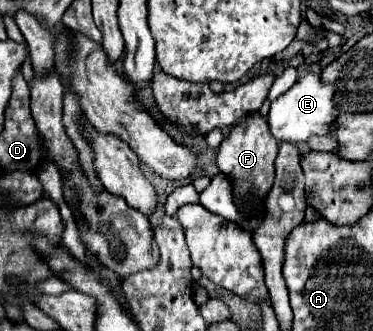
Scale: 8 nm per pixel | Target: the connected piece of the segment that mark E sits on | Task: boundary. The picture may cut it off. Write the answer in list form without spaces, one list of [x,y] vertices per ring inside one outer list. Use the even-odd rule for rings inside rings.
[[[309,73],[301,81],[297,81],[287,93],[283,93],[271,103],[271,109],[265,119],[267,119],[271,135],[277,141],[299,143],[299,141],[307,141],[311,135],[333,135],[335,131],[333,121],[337,119],[337,115],[339,111],[333,103],[333,87],[323,85],[319,75]]]

